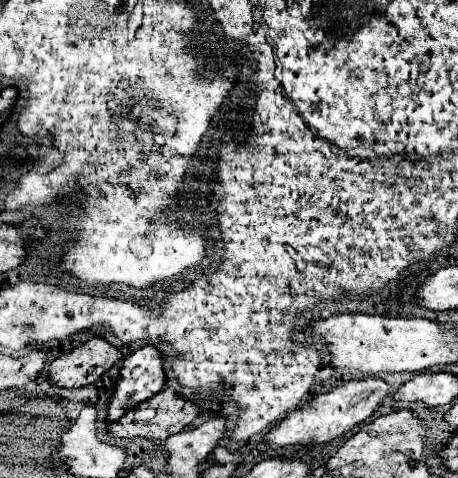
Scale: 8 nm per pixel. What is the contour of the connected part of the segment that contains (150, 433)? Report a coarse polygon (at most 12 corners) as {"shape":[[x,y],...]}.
{"shape":[[165,387],[109,425],[113,437],[163,441],[201,407]]}

